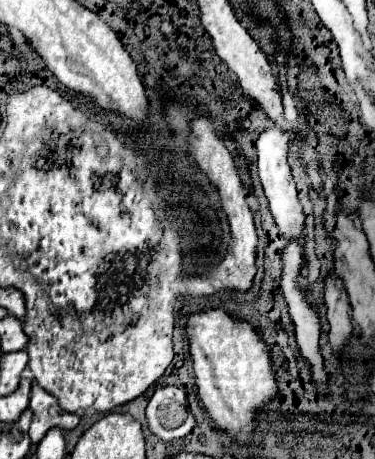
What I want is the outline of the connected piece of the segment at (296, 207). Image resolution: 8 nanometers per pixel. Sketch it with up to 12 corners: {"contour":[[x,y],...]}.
{"contour":[[291,135],[257,139],[259,177],[283,237],[305,237],[287,161]]}

